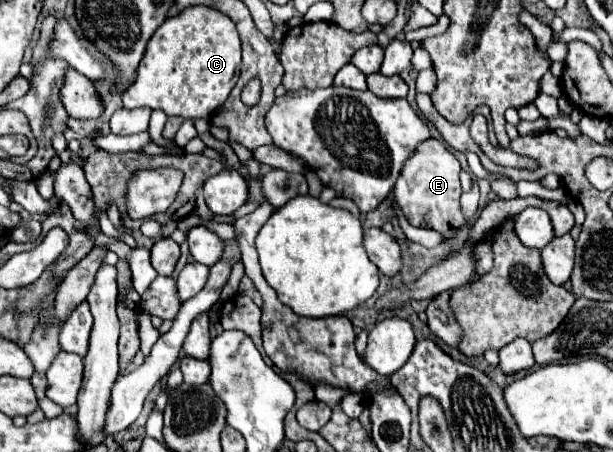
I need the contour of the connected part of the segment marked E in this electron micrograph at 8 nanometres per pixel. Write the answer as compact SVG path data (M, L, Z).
M426 139L422 141L414 155L406 159L400 177L394 185L394 199L398 193L398 207L410 225L432 227L440 231L446 239L464 225L464 215L460 211L460 179L462 168L457 158L440 143Z

